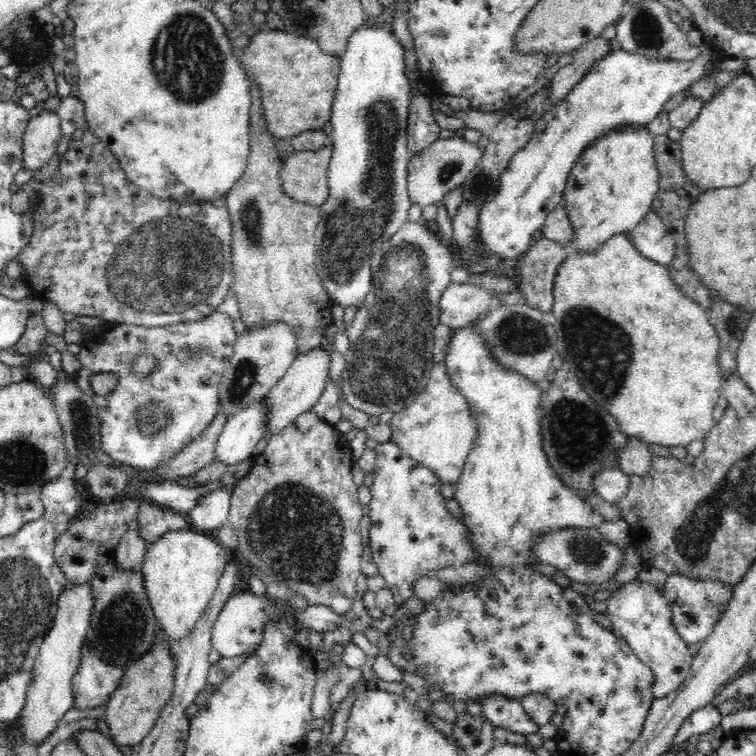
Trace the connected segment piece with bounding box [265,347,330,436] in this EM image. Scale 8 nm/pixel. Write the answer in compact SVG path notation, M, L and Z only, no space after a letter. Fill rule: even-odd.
M323 347L298 354L290 368L265 398L269 436L284 430L300 414L311 410L320 398L321 392L326 388L329 379L328 370L330 370L330 353Z

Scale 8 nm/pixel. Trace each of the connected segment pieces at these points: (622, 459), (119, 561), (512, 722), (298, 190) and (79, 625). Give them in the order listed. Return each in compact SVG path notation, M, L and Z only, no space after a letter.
M632 437L622 448L616 466L628 475L646 476L652 459L654 457L649 445L640 438Z
M138 528L128 530L120 538L120 542L115 550L115 556L113 557L115 566L120 567L120 569L126 569L126 571L133 571L140 568L147 546L148 542L142 538Z
M502 695L485 697L480 704L483 714L496 728L506 729L524 736L539 734L539 725L530 719L524 711L523 705L518 700L508 700Z
M322 147L292 151L286 156L280 167L282 191L286 197L297 203L322 206L330 194L327 172L332 153L330 148Z
M89 582L68 584L67 588L60 592L54 624L40 645L32 682L26 692L26 704L17 721L24 733L24 743L40 746L48 741L63 720L64 714L75 708L73 677L78 673L81 664L81 650L90 626L94 599Z

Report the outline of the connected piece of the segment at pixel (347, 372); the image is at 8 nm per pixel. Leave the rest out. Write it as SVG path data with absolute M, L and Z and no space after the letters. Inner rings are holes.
M409 221L375 253L369 264L372 267L372 284L347 330L349 351L344 356L345 369L340 380L348 404L366 414L380 415L383 412L401 411L426 388L435 365L434 330L441 324L440 298L452 283L450 272L457 263L451 247L425 228L422 221Z

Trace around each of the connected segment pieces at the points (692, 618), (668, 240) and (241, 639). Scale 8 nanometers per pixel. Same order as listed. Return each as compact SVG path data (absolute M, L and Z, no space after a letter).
M670 574L662 590L673 614L673 623L684 642L702 644L713 631L733 595L733 588L719 580L692 580L683 574Z
M656 212L649 214L628 232L632 245L642 257L667 267L676 256L676 244L666 224Z
M248 588L241 589L228 598L218 615L211 636L212 646L222 658L232 659L244 654L252 655L262 642L262 628L272 622L279 623L282 618L288 618L288 616L290 612L286 605L277 604L266 597L266 594L258 595Z

